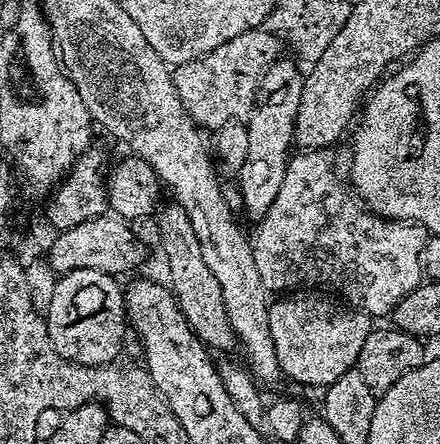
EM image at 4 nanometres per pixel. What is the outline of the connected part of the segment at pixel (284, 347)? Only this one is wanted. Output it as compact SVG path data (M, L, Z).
M291 292L286 296L270 303L267 307L269 312L269 330L273 332L273 344L277 348L277 362L285 379L292 378L303 386L319 386L326 388L337 380L337 376L344 374L358 363L361 356L361 348L365 345L365 336L373 329L372 315L363 310L356 310L338 301L330 302L322 298L319 292Z

